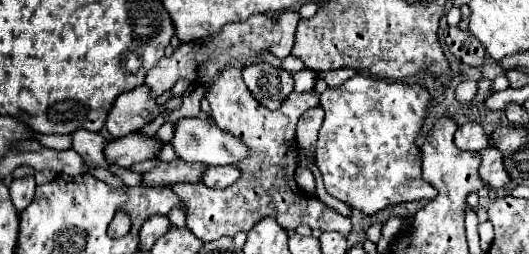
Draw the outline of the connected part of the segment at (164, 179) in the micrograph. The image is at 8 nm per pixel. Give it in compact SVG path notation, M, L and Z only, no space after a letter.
M170 161L158 163L152 171L144 173L144 185L158 187L158 185L174 185L174 183L196 183L202 179L206 165L188 165L188 161Z

